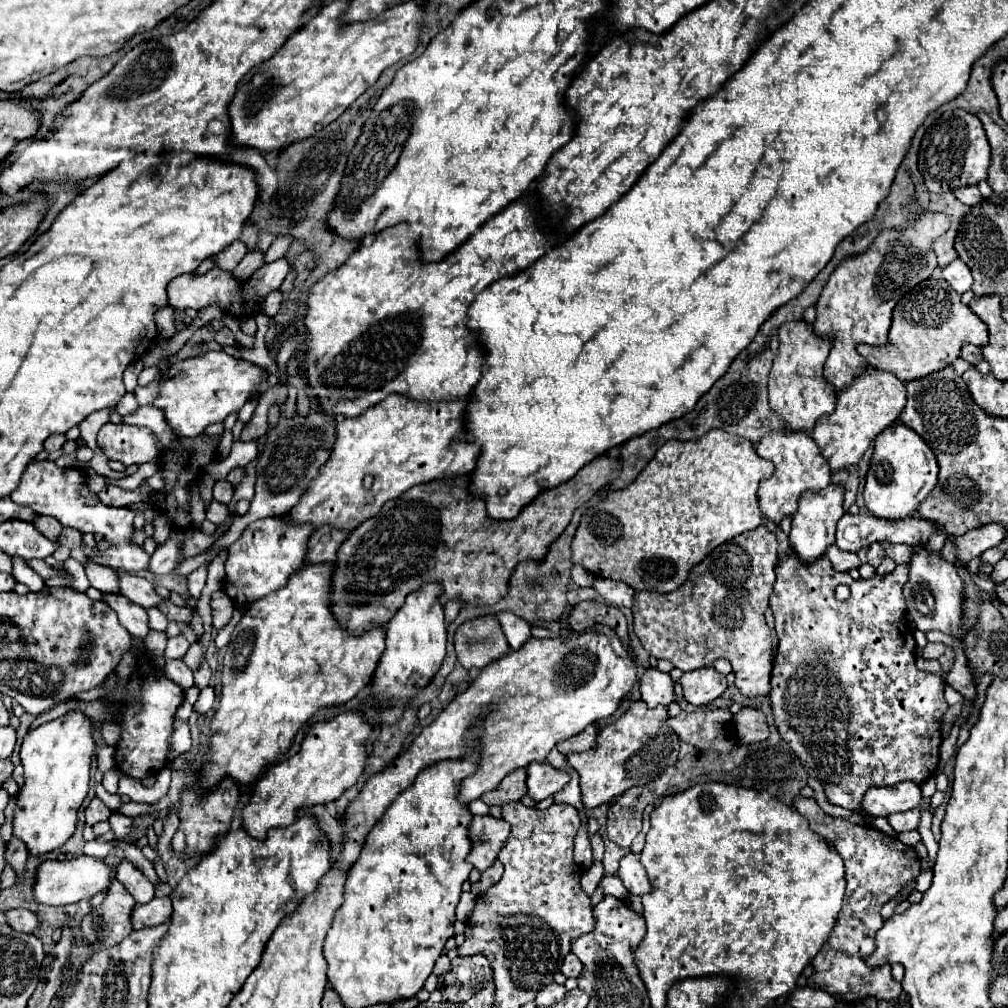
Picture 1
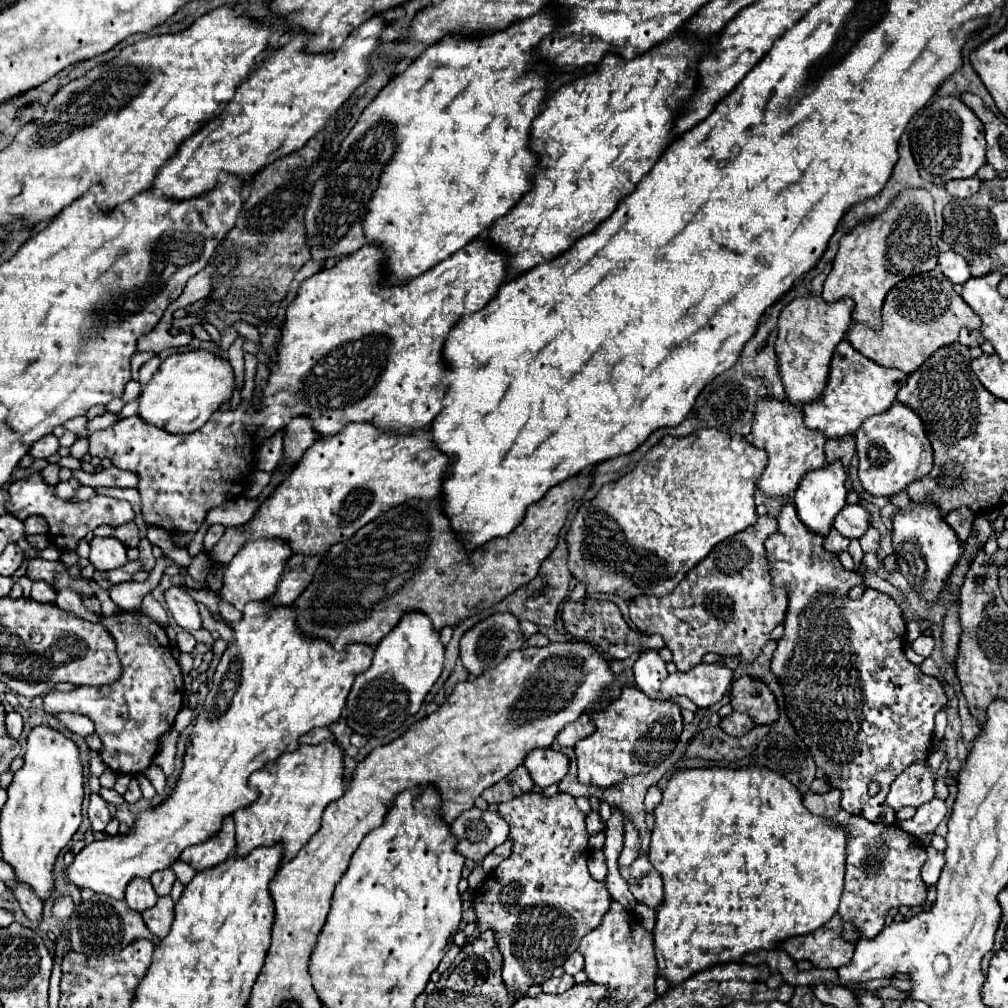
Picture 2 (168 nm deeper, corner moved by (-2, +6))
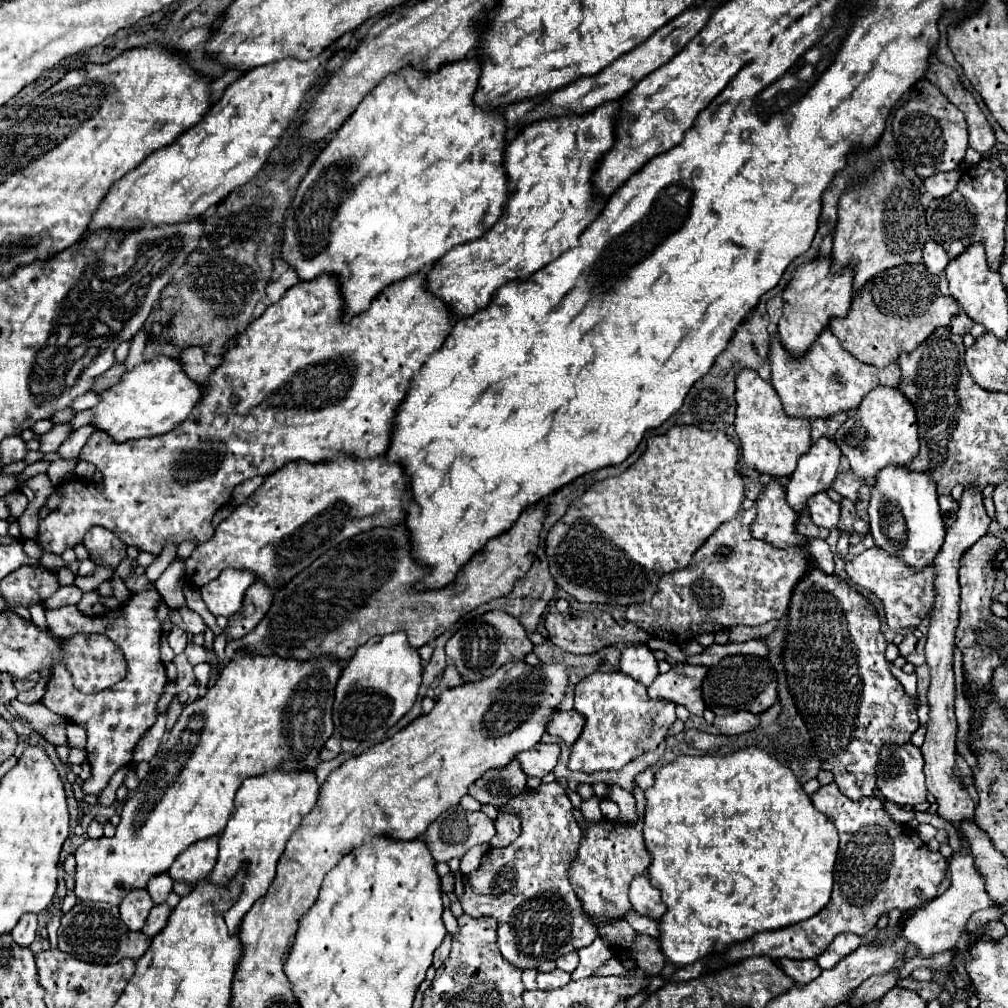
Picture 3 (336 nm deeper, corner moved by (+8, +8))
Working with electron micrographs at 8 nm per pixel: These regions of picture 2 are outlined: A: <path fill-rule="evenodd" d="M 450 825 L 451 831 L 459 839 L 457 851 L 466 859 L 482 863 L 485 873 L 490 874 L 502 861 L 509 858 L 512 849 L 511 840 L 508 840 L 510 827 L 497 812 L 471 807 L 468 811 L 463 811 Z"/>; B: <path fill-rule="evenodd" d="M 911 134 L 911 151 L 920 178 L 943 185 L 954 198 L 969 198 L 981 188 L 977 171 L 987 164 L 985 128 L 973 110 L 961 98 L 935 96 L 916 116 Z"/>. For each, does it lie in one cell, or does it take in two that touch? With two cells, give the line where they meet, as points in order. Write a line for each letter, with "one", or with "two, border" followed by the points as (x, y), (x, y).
A: two, border (507, 840), (496, 846), (482, 862)
B: two, border (975, 176), (949, 180), (945, 185)

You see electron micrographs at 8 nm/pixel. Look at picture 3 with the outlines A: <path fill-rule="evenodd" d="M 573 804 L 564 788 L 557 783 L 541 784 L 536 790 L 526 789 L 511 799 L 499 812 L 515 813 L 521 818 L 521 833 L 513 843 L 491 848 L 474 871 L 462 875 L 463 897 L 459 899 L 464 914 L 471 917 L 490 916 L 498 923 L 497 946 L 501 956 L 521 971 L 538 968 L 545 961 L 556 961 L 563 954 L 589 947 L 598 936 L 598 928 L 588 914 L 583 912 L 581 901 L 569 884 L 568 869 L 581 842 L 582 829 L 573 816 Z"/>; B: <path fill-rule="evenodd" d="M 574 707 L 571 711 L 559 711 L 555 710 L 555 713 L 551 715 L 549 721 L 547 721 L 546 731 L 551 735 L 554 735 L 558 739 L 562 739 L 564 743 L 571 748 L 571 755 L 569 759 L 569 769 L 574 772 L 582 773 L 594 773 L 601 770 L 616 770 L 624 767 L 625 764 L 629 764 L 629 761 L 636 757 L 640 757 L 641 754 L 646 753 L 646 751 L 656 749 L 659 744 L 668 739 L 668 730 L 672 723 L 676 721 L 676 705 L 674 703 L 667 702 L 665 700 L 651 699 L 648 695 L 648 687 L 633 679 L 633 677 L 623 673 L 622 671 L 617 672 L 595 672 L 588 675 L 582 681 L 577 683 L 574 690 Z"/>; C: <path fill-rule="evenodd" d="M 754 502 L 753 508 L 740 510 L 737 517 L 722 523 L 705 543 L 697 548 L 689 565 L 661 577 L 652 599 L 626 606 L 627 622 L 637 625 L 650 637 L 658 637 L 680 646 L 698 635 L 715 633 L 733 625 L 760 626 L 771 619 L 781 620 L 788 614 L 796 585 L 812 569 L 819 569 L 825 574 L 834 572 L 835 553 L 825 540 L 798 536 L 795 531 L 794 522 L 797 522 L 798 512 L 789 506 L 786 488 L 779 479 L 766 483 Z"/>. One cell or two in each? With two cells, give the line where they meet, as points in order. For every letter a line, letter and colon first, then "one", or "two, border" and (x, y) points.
A: one
B: two, border (574, 710), (577, 710), (583, 716), (584, 725), (571, 748)
C: two, border (755, 506), (750, 532), (757, 538), (778, 547), (801, 545), (806, 538)

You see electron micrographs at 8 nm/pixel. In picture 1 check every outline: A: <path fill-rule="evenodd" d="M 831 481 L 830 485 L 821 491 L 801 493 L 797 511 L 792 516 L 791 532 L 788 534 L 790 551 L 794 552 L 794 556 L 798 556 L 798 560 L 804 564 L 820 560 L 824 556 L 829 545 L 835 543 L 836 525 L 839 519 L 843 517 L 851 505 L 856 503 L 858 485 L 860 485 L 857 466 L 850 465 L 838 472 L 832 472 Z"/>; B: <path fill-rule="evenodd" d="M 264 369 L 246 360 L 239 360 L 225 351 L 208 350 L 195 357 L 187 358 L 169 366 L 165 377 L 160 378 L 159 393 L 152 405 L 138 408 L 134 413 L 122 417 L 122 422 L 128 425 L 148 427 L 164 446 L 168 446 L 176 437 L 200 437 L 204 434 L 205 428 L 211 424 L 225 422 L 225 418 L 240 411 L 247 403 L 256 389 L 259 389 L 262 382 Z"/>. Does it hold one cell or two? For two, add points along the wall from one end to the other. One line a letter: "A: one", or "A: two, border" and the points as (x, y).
A: two, border (831, 482), (839, 483), (844, 488), (842, 506), (845, 512)
B: two, border (152, 403), (162, 412), (164, 420), (176, 436)

